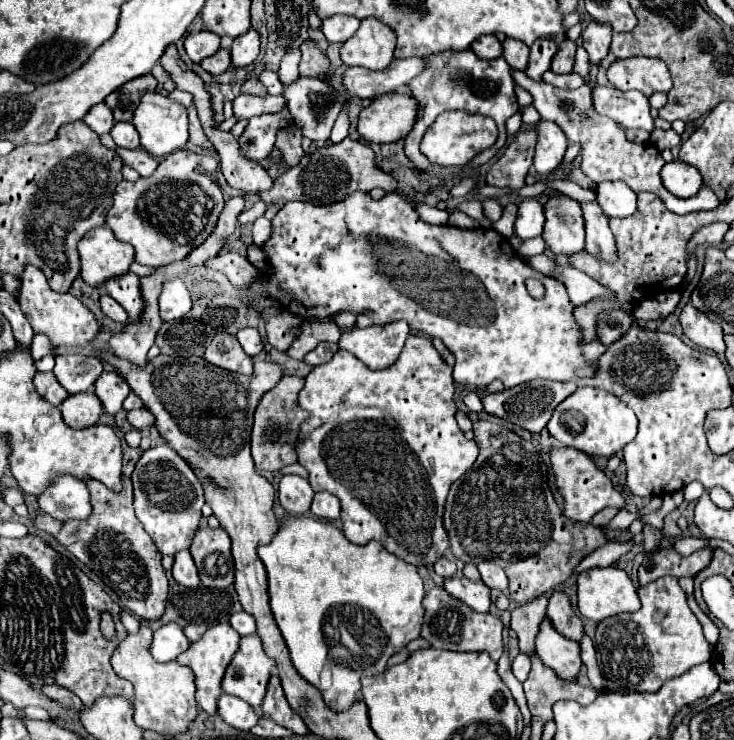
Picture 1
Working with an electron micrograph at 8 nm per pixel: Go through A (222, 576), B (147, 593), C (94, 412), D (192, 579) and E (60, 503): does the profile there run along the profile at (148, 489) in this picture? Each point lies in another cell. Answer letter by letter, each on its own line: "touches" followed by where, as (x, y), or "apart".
A: touches (193, 537)
B: touches (140, 521)
C: apart
D: touches (180, 550)
E: apart

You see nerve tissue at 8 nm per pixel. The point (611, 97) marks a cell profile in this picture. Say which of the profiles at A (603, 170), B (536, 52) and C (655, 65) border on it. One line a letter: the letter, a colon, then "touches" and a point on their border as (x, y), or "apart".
A: touches (604, 115)
B: apart
C: touches (629, 90)

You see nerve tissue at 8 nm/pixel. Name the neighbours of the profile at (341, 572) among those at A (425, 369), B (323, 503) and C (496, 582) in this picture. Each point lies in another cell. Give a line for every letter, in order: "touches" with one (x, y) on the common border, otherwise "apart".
A: touches (367, 542)
B: touches (322, 519)
C: apart

